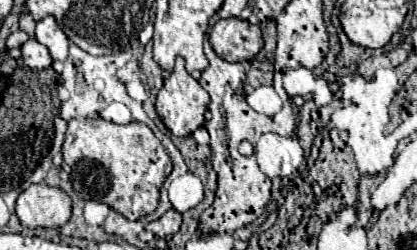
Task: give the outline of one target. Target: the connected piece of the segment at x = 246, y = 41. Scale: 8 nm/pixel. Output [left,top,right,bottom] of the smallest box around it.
[209,17,263,63]

